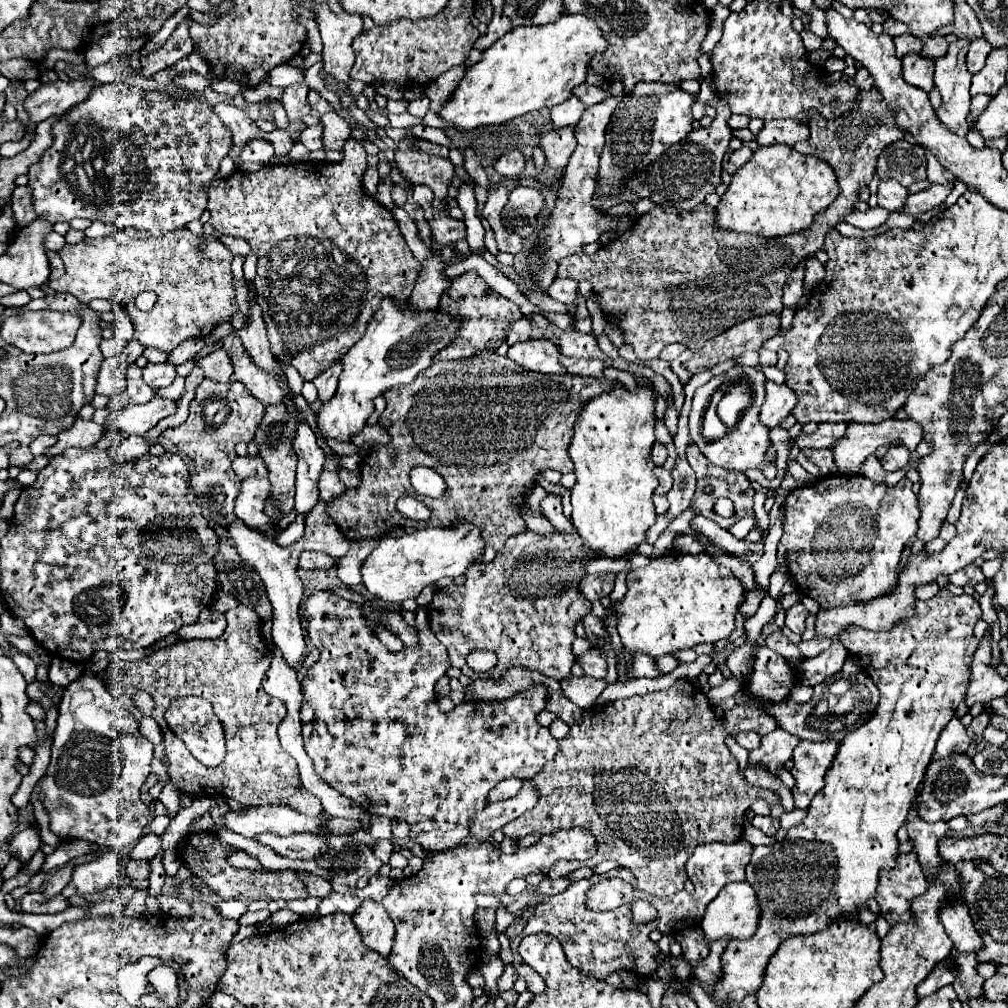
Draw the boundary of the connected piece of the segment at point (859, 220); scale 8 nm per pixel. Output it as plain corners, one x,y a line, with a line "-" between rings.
880,205
874,209
868,209
866,213
854,211
854,213
850,213
850,217
846,217
846,221
850,225
860,227
860,229
876,229
876,227
884,225
886,219
888,219
888,209
882,209

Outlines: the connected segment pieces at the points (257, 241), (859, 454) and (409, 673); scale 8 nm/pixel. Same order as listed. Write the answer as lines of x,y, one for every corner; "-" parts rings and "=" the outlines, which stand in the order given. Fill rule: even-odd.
350,139
346,143
346,157
340,163
328,163
328,161
296,161
290,165
278,163
278,165
264,165
260,171
256,173
246,173
246,171
236,171
228,177
216,177
208,189
208,211
210,211
210,225
214,227
216,235
230,235
230,237
240,237
244,239
250,247
252,253
258,257
258,277
254,279
256,285
256,293
258,293
258,305
264,311
264,321
266,321
266,329
268,329
268,339
272,345
272,353
282,359
284,363
292,365
298,369
298,373
302,375
304,381
312,381
314,377
318,377
322,371
326,371
330,367
332,361
342,359
342,353
346,353
346,349
350,349
350,345
354,345
354,341
358,341
358,337
362,337
362,333
366,331
366,321
370,321
370,317
378,311
378,305
382,303
382,297
394,297
394,301
398,301
398,305
406,305
418,273
420,273
420,263
414,259
412,251
408,249
404,237
400,235
398,223
394,221
392,213
388,209
384,209
376,199
372,199
364,187
362,187
362,173
366,171
366,149
362,147
362,143
358,139
=
886,419
882,423
848,423
844,437
834,441
834,445
830,449
834,451
834,463
842,475
858,475
864,459
870,453
874,453
882,445
886,445
886,447
892,445
896,439
900,439
902,445
906,445
910,451
914,451
918,447
918,443
922,441
922,429
916,421
910,421
910,419
902,419
902,421
=
318,591
310,595
304,617
308,621
308,637
320,649
318,661
302,679
302,693
316,711
312,737
304,745
316,773
366,813
404,819
410,825
408,837
426,853
446,851
464,841
470,835
470,817
486,807
488,793
496,783
510,777
532,779
546,761
554,759
558,739
536,721
536,715
546,705
544,687
530,689
498,705
476,701
460,703
450,713
438,709
434,685
446,675
450,661
446,647
430,629
422,607
416,611
418,645
404,647
398,653
390,653
366,627
358,603
346,601
336,593

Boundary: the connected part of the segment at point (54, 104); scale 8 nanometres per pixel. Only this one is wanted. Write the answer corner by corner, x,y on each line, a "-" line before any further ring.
90,77
88,81
44,83
34,95
26,97
24,107
30,113
30,121
38,123
50,115
60,115
68,107
88,99
88,93
92,87
94,87
94,81

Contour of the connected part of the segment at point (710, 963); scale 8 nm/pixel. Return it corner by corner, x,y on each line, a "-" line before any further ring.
720,939
720,941
714,941
710,945
710,953
706,959
702,959
700,967
692,971
692,977
698,977
698,983
716,983
718,977
720,977
720,955
722,951
726,949
728,945
728,939

